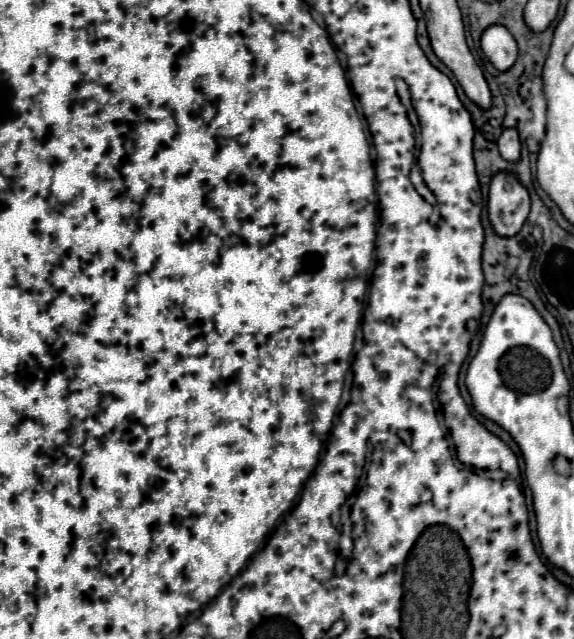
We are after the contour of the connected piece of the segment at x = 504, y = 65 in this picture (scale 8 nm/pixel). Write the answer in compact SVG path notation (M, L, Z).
M492 25L482 35L482 51L498 71L508 71L514 65L518 47L506 27Z

